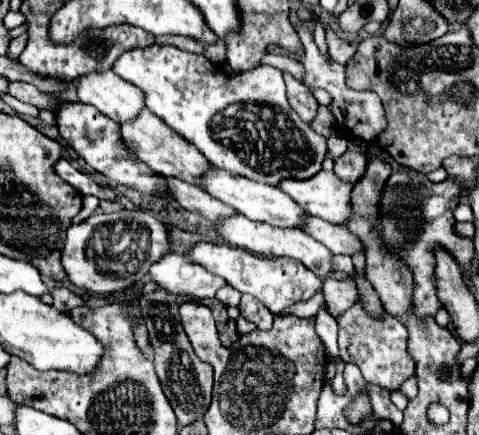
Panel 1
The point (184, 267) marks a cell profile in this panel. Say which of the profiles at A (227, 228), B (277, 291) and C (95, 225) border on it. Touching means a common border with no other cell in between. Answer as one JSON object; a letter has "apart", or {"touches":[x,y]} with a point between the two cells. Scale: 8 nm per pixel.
{"A":"apart","B":{"touches":[207,269]},"C":{"touches":[156,261]}}

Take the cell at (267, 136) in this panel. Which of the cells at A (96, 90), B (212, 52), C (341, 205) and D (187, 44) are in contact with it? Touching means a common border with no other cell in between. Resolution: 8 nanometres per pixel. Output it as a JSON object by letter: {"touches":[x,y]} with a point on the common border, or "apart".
{"A":{"touches":[131,83]},"B":{"touches":[211,61]},"C":{"touches":[299,180]},"D":{"touches":[179,48]}}

